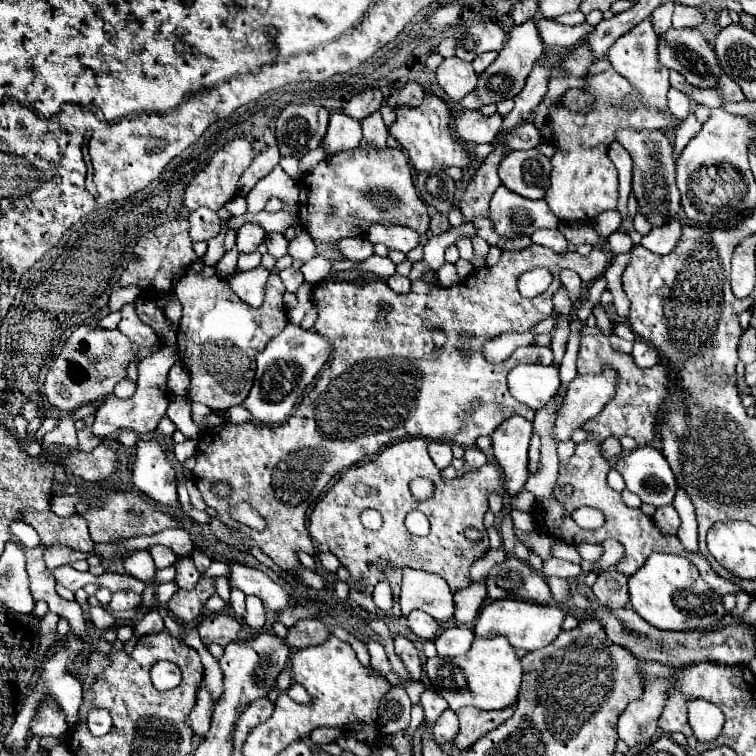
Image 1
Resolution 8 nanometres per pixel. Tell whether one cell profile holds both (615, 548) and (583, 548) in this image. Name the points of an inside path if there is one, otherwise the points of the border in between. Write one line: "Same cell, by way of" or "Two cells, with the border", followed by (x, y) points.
Two cells, with the border (594, 562), (596, 562), (602, 556), (603, 547), (601, 546), (601, 544)

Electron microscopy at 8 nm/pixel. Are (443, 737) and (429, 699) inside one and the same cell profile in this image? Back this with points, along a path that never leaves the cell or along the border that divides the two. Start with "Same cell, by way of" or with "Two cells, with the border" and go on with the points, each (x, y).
Two cells, with the border (431, 730), (434, 728), (434, 723), (438, 720), (438, 717), (440, 717), (440, 715), (447, 708), (449, 708)

